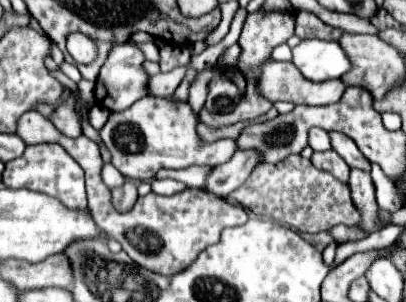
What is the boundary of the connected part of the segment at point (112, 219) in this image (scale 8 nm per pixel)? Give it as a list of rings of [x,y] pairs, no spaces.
[[[25,113],[21,117],[17,135],[27,143],[27,145],[37,145],[37,143],[57,143],[65,151],[69,151],[75,161],[83,167],[85,171],[85,185],[87,185],[87,199],[89,199],[89,209],[93,213],[93,219],[97,225],[111,237],[115,237],[123,251],[143,269],[149,269],[153,273],[173,277],[181,271],[185,271],[201,251],[207,247],[215,245],[221,239],[221,231],[227,227],[237,227],[247,221],[247,213],[241,205],[231,205],[225,199],[213,197],[213,193],[205,193],[205,189],[185,189],[175,195],[157,195],[149,193],[145,197],[137,199],[137,205],[131,211],[119,213],[113,203],[111,203],[111,191],[105,187],[101,181],[101,153],[99,145],[91,141],[85,135],[79,135],[75,139],[65,137],[59,133],[49,119],[45,119],[41,113]]]

